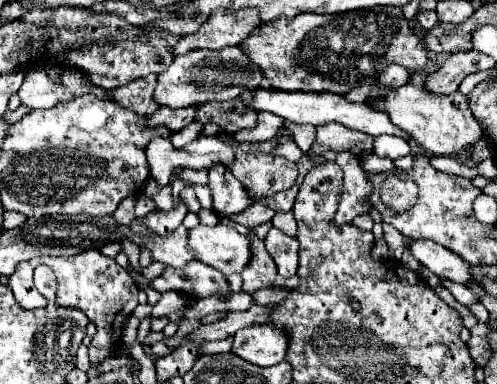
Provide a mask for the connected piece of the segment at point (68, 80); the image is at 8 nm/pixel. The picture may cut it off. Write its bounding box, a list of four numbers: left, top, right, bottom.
[18,69,96,109]

